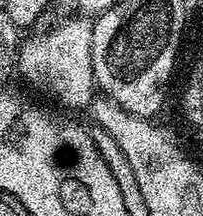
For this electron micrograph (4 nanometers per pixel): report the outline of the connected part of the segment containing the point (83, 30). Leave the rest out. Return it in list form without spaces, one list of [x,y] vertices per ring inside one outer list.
[[[73,16],[67,22],[58,22],[47,34],[38,34],[21,43],[17,73],[23,74],[38,90],[59,102],[59,107],[85,111],[96,97],[96,83],[92,68],[92,32],[94,23],[86,16]]]

